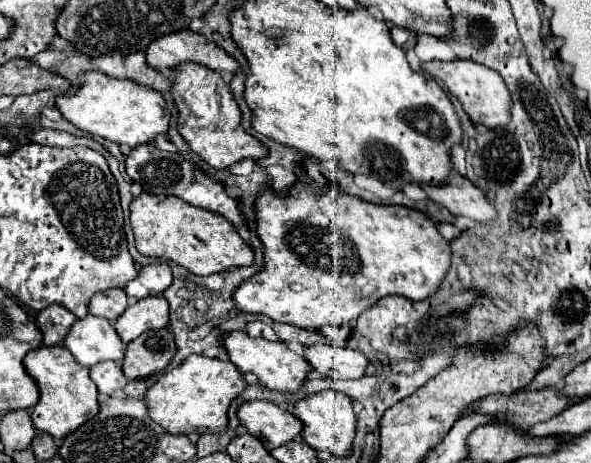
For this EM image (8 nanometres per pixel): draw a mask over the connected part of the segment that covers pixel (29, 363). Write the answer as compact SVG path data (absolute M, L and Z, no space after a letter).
M40 346L26 354L24 366L40 388L40 402L32 408L32 422L40 432L64 440L68 432L76 432L98 412L98 390L88 376L88 368L80 366L64 346Z

